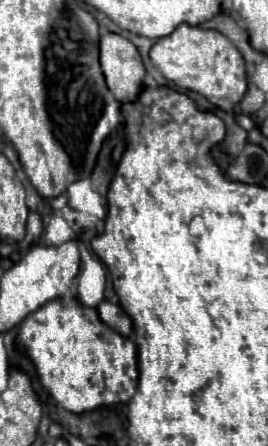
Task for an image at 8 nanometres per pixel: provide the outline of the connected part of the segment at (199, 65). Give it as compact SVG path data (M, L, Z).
M181 23L169 37L161 37L153 43L149 59L167 81L173 81L177 87L201 93L221 111L233 111L247 91L245 61L233 43L219 31Z

